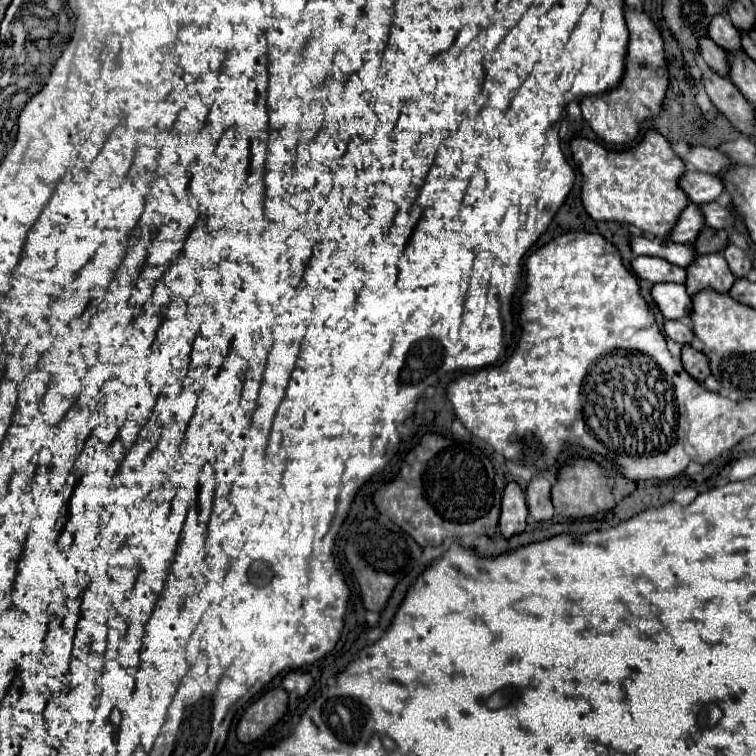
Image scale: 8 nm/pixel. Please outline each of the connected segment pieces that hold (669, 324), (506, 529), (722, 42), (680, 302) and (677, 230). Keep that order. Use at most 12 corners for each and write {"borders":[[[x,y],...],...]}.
{"borders":[[[665,321],[669,339],[693,343],[693,331],[683,321]],[[507,483],[501,501],[501,533],[511,537],[527,525],[519,483]],[[723,13],[707,33],[725,51],[741,51],[739,31]],[[657,283],[651,297],[665,319],[691,313],[685,285]],[[689,203],[679,215],[667,239],[693,243],[703,215],[699,205]]]}

